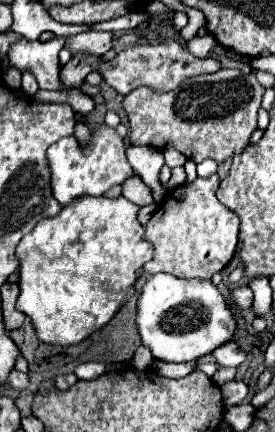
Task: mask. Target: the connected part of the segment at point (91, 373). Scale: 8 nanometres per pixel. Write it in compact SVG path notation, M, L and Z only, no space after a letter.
M85 362L79 364L79 380L95 380L105 372L105 364L101 362Z

